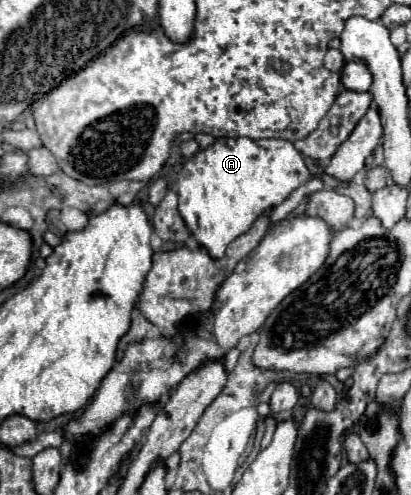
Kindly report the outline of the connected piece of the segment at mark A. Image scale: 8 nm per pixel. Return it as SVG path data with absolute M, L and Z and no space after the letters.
M222 137L222 139L216 139L210 147L200 149L194 157L190 157L190 159L184 163L182 171L178 173L175 187L178 197L180 197L180 201L178 201L178 211L180 211L182 219L186 221L186 225L190 227L190 231L196 235L198 243L200 243L202 247L206 247L212 257L220 259L220 257L224 257L224 251L226 251L228 243L232 243L238 235L246 233L258 215L262 215L262 213L266 213L268 209L280 205L296 187L300 187L300 185L306 183L308 179L310 179L310 173L308 173L308 169L306 169L306 165L304 165L302 153L298 153L298 149L296 149L290 141L286 141L286 139L256 139L256 141L254 141L254 139L250 139L250 137L238 137L238 139L226 139L226 137Z

